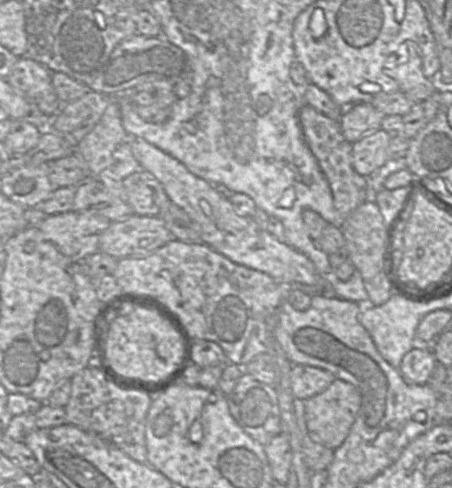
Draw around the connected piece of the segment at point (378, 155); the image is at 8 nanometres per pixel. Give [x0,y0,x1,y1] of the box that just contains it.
[352,129,393,176]

